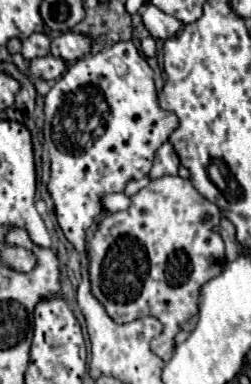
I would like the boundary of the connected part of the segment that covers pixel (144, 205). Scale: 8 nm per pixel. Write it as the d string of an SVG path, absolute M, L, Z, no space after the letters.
M163 176L151 180L147 188L131 196L131 206L127 210L105 214L105 218L97 226L97 234L89 240L89 278L95 298L119 324L143 316L155 316L163 324L163 332L151 340L151 350L163 362L169 362L169 358L173 356L173 338L179 332L181 324L185 324L189 318L197 314L201 286L217 274L221 274L225 266L223 240L219 232L213 230L215 226L219 226L219 218L219 208L207 198L203 198L195 190L191 180L183 180L179 176Z

